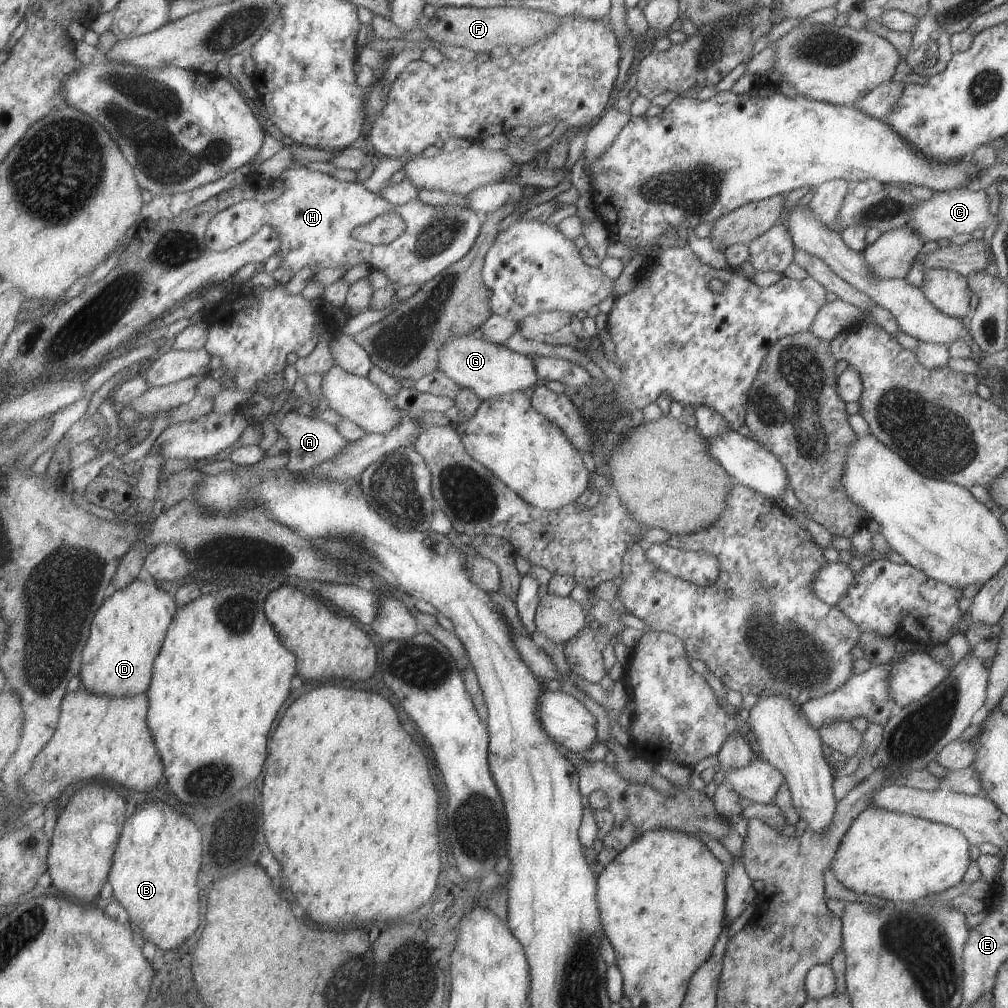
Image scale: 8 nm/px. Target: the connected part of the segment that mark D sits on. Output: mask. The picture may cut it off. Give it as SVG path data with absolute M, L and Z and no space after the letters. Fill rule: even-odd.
M143 576L123 590L112 592L99 608L85 648L81 685L107 696L137 696L151 687L157 656L175 619L178 603L151 579Z

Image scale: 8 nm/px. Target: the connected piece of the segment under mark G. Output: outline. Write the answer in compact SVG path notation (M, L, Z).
M471 333L445 340L437 350L437 369L449 376L454 384L473 392L480 402L498 395L523 392L539 383L531 359L517 354L503 345L473 337Z

